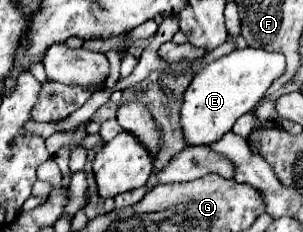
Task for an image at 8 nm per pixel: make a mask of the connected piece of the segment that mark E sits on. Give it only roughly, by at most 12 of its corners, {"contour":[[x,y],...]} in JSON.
{"contour":[[234,50],[184,92],[186,146],[210,146],[256,108],[286,58]]}

